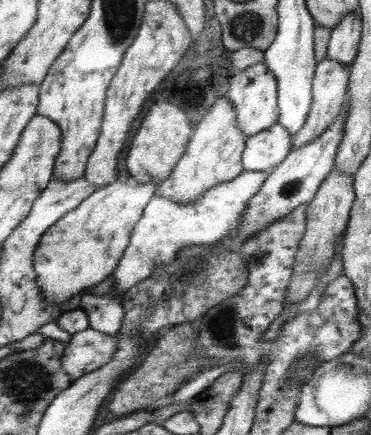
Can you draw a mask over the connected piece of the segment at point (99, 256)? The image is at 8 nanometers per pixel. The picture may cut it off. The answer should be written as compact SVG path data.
M117 180L110 186L99 188L44 236L36 252L35 264L40 273L40 288L48 302L64 304L78 294L94 290L115 274L132 243L144 208L155 197L157 186L158 182L138 184L132 180Z

